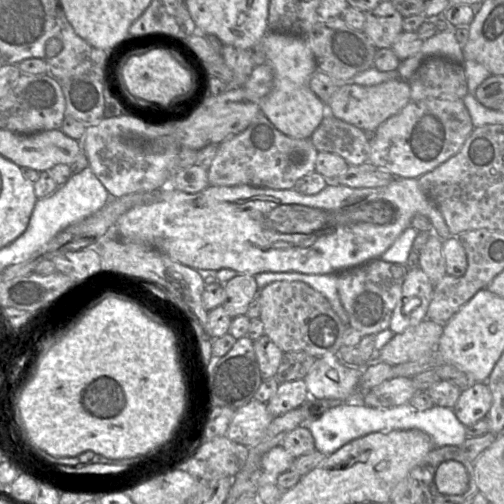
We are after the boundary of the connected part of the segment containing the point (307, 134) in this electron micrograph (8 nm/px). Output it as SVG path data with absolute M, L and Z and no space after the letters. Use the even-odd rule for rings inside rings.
M268 31L263 38L267 63L274 72L274 83L270 93L261 99L261 113L285 135L294 139L310 139L328 113L327 105L312 91L310 79L318 70L315 56L305 37Z

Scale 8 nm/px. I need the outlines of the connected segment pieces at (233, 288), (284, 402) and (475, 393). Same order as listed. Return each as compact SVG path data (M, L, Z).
M242 273L227 281L224 289L225 301L222 305L232 318L246 314L249 304L261 290L253 275Z
M304 379L280 383L276 393L267 402L275 417L300 407L309 397Z
M476 382L462 389L453 410L458 420L471 426L487 417L492 406L492 394L487 382Z

